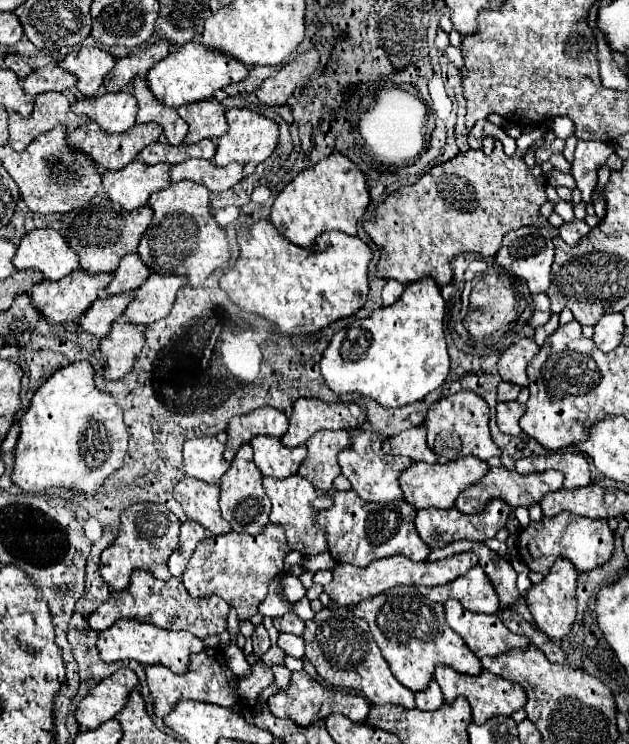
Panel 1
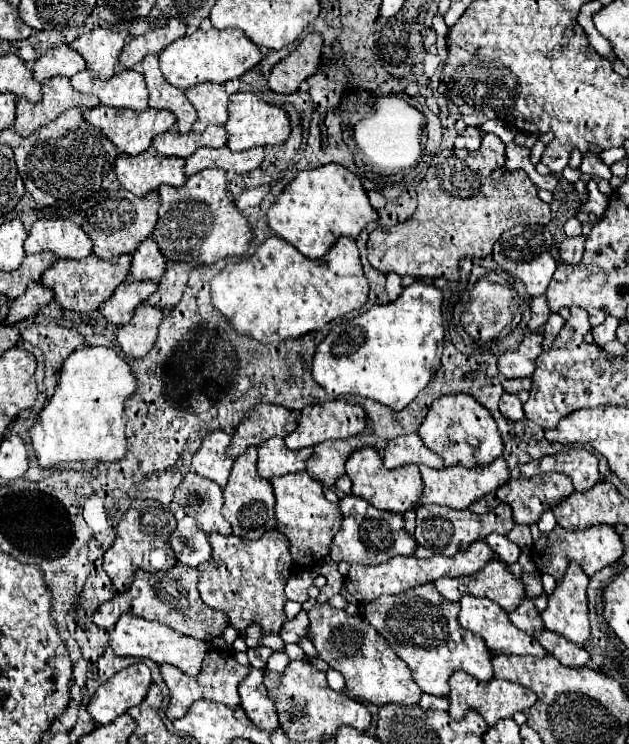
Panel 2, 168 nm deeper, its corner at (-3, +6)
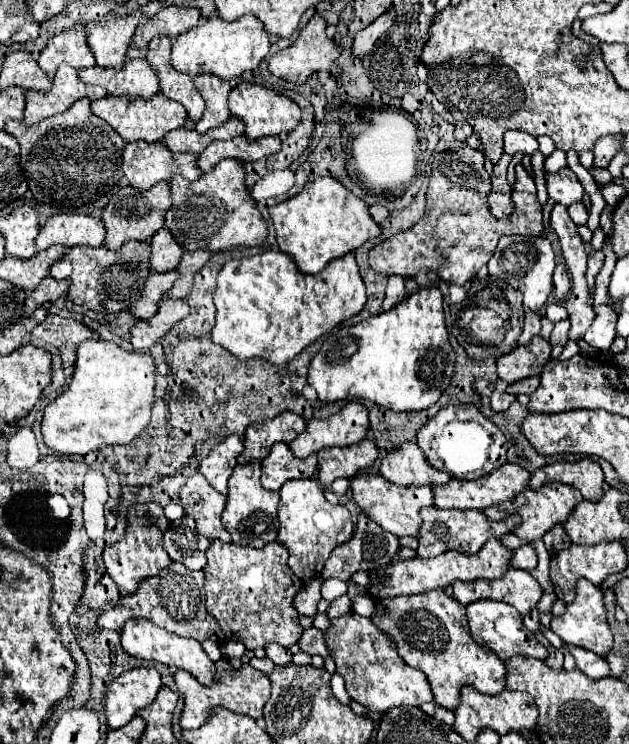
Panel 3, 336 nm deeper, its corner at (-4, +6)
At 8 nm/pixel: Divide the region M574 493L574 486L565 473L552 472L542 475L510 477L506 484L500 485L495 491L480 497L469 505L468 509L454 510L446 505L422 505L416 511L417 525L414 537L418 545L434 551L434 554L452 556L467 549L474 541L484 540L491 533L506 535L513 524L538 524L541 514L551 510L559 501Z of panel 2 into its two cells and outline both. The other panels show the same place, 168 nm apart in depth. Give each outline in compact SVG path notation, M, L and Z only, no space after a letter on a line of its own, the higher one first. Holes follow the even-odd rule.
M552 472L542 475L525 477L510 477L506 484L500 485L495 491L480 497L469 505L469 511L483 515L495 509L499 503L504 502L510 505L514 524L530 525L538 524L541 514L544 511L551 510L559 501L564 500L569 494L574 493L574 486L570 478L565 473Z
M501 502L495 509L479 515L469 509L454 510L446 505L427 504L422 505L416 511L417 525L415 527L414 537L418 545L434 551L434 554L452 556L462 550L467 549L474 541L484 540L484 537L491 533L506 535L513 527L512 510L508 503Z

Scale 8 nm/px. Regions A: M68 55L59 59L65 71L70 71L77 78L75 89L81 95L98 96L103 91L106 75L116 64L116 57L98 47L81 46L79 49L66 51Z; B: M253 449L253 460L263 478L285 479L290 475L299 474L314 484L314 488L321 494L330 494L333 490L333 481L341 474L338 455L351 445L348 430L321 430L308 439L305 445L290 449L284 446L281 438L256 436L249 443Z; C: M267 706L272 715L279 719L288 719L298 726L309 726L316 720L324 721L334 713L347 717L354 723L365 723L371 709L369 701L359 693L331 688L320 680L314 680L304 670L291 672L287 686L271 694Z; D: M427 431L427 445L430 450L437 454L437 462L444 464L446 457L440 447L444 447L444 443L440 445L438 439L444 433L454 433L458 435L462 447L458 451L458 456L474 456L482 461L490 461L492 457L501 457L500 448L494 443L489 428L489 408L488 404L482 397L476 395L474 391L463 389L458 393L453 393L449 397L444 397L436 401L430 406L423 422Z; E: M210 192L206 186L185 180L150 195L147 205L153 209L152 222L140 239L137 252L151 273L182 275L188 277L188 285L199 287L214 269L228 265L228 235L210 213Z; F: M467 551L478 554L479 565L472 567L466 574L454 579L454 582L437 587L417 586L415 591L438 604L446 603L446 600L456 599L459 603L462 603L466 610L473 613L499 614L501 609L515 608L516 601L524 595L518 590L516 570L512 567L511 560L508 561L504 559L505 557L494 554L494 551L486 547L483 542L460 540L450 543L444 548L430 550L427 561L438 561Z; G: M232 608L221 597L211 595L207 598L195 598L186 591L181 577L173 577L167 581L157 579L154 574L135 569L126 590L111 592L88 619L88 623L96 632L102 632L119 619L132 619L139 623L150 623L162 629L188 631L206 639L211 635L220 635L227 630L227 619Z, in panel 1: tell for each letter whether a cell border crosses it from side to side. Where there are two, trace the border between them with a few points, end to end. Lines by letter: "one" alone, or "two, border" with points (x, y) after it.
A: one
B: two, border (305, 444), (306, 454), (299, 464), (298, 473)
C: one
D: one
E: one
F: two, border (479, 564), (494, 587), (501, 608)
G: one

